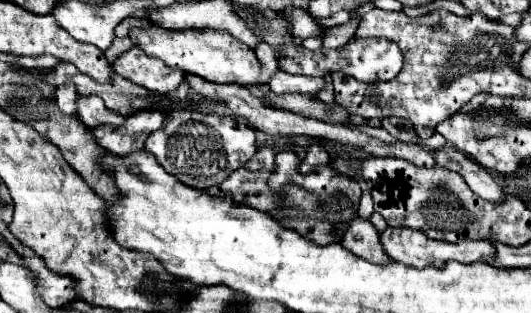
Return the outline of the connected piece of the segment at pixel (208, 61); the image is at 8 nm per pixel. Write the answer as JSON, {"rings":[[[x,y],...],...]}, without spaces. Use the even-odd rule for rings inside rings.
{"rings":[[[134,28],[130,32],[132,40],[136,40],[142,50],[148,52],[152,58],[160,58],[172,68],[180,68],[184,72],[202,76],[216,84],[238,84],[238,86],[250,86],[256,84],[260,76],[262,62],[256,58],[256,52],[250,46],[244,46],[242,42],[236,42],[230,34],[218,32],[218,30],[164,30],[164,28],[148,28],[138,30]]]}

